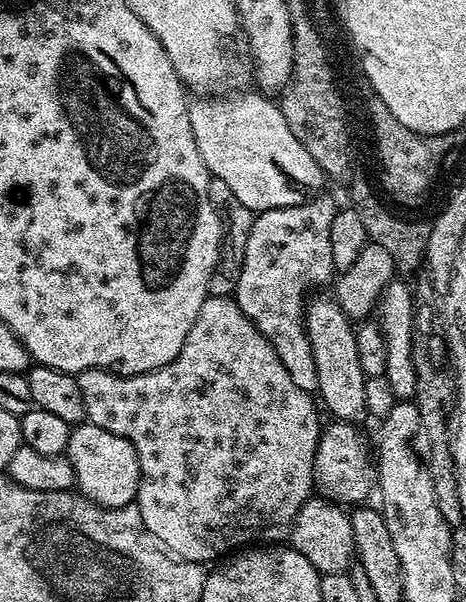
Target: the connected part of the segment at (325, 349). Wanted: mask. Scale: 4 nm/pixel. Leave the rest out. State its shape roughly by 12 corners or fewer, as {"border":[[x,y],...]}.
{"border":[[334,296],[305,310],[322,408],[367,413],[356,326]]}

